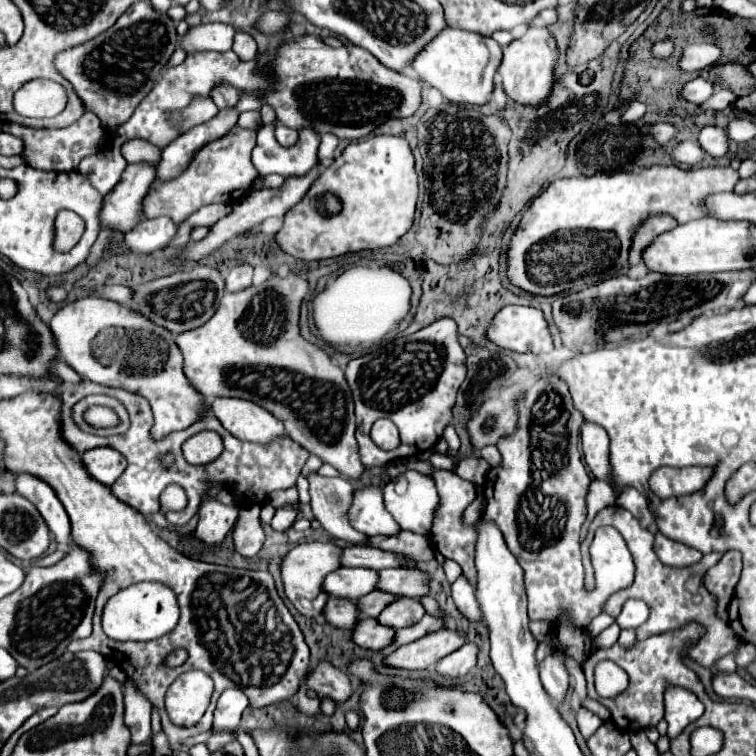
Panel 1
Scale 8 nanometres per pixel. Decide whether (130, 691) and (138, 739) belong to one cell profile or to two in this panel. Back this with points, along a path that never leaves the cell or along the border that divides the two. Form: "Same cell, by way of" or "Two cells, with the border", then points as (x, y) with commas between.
Same cell, by way of (145, 732)

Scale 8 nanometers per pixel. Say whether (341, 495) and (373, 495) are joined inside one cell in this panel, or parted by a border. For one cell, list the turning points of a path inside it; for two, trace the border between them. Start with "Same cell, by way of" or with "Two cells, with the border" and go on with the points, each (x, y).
Two cells, with the border (356, 490), (350, 511), (348, 512), (348, 518), (351, 525), (357, 531), (370, 536)

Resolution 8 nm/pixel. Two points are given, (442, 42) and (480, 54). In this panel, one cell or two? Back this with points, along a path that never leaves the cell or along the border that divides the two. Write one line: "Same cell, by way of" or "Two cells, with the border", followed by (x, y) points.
Same cell, by way of (459, 50)

